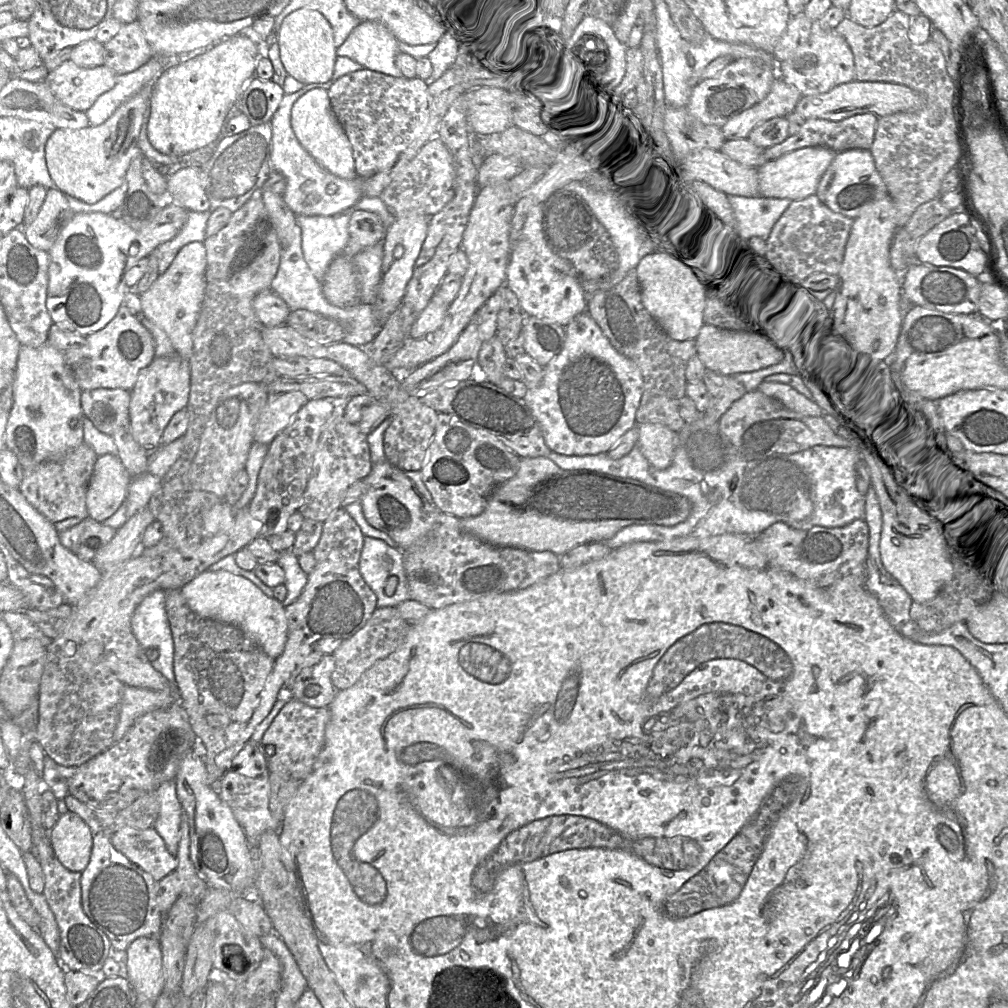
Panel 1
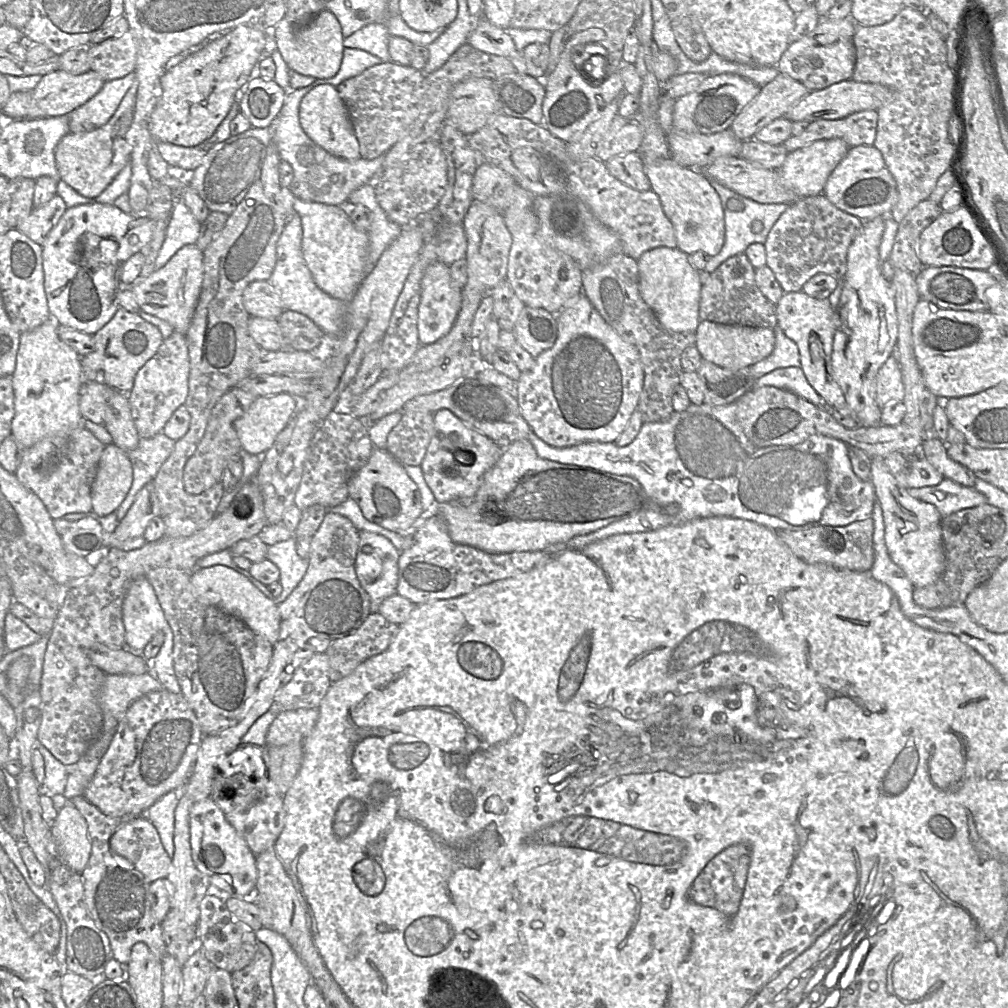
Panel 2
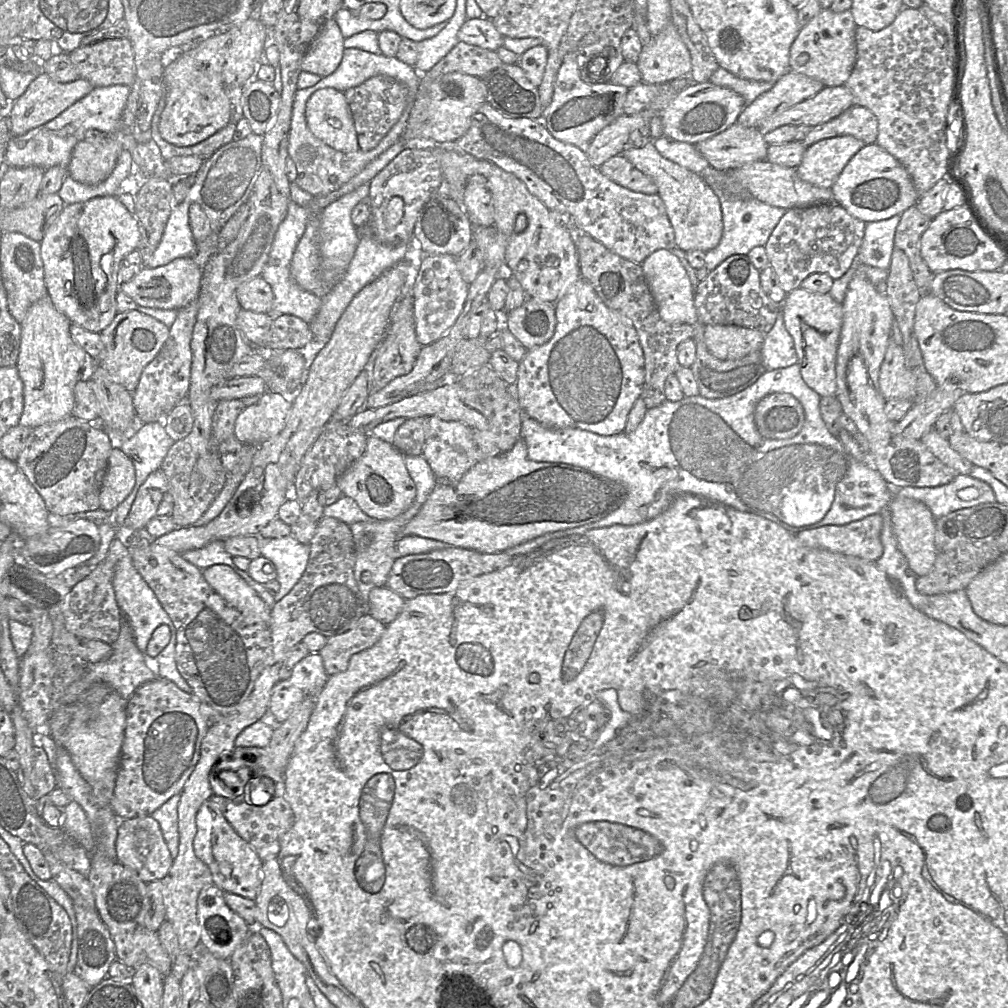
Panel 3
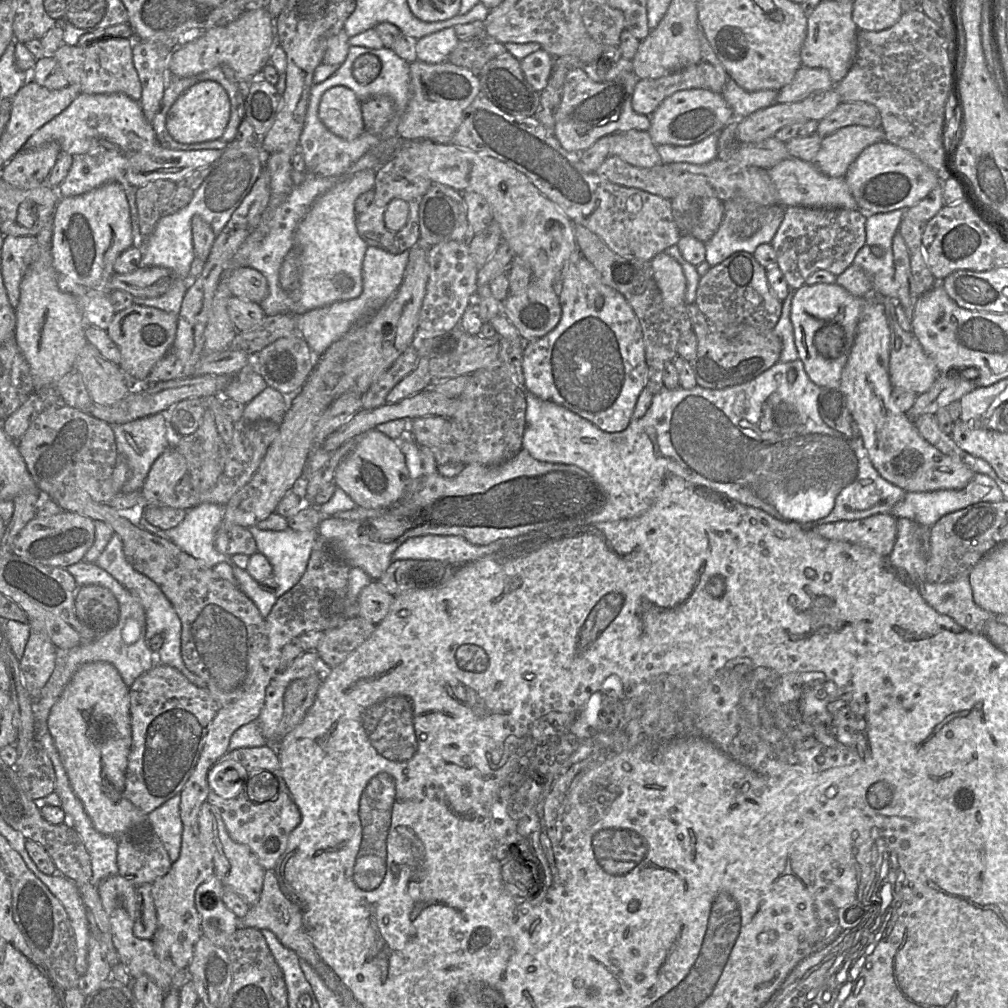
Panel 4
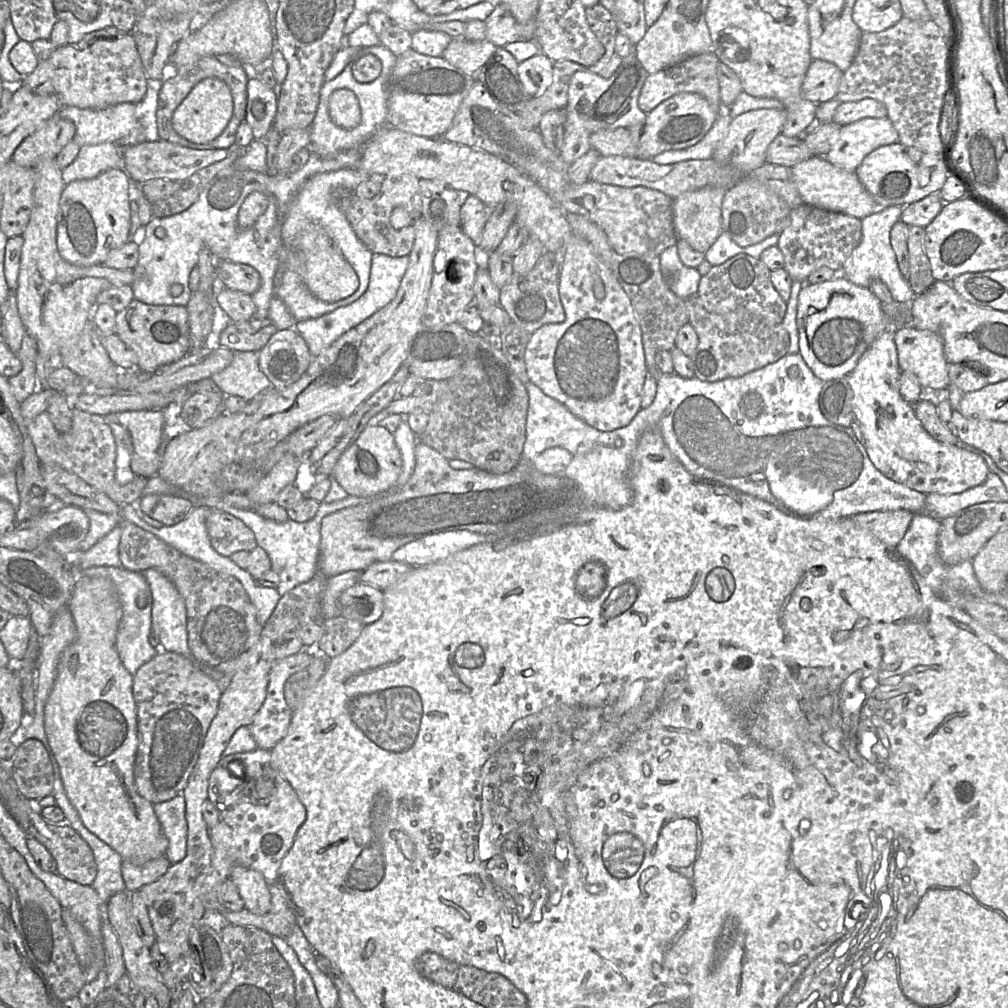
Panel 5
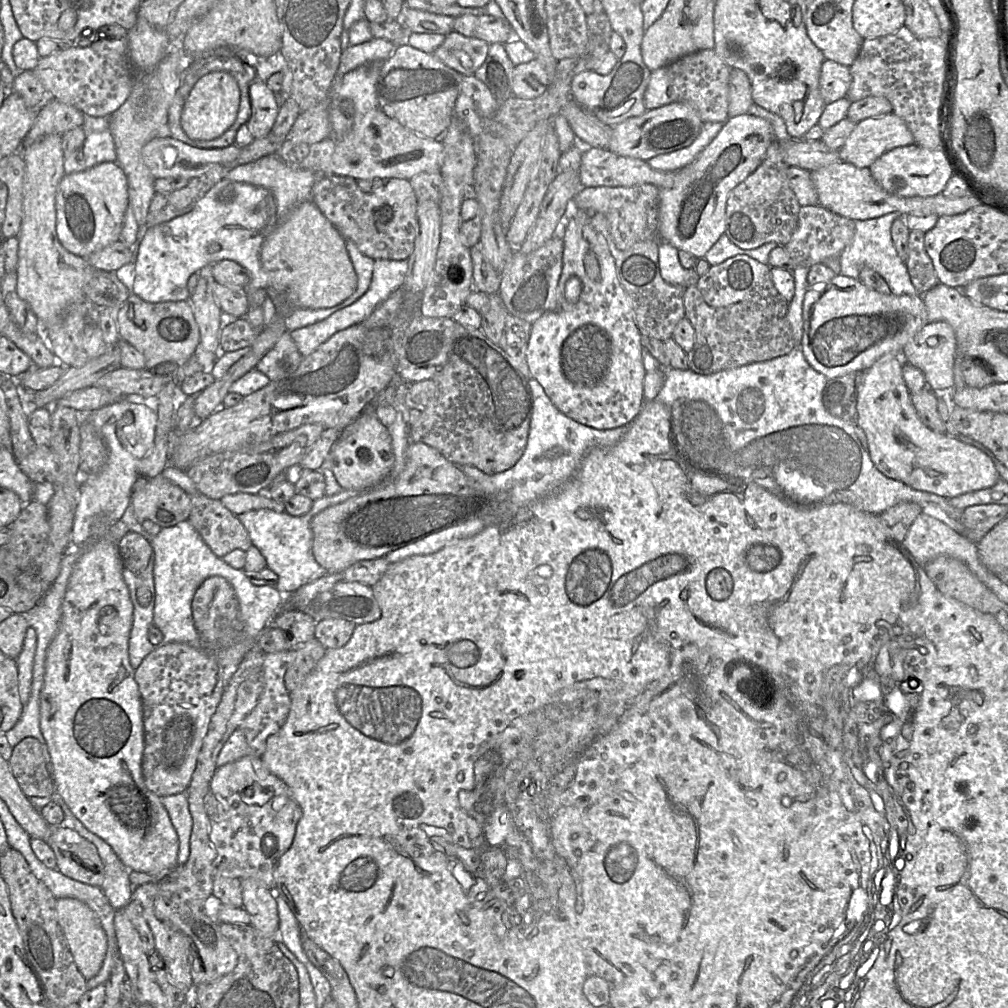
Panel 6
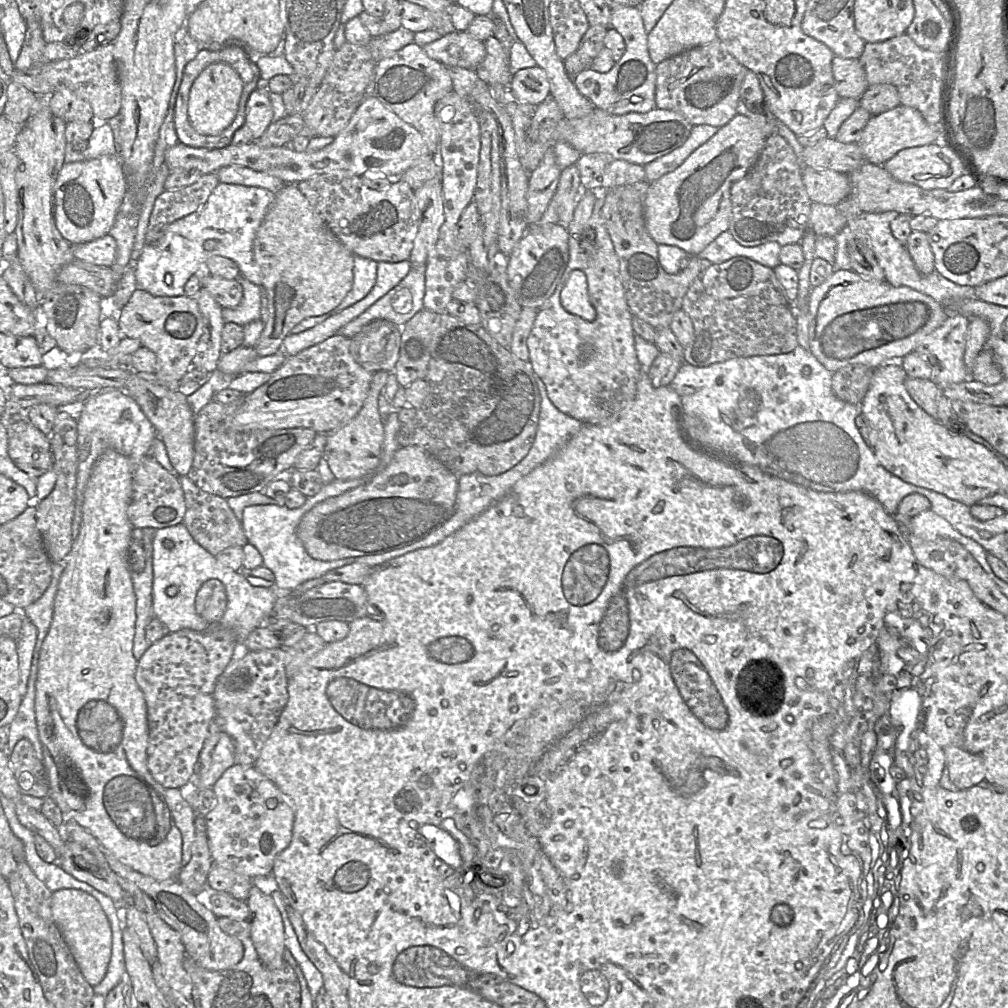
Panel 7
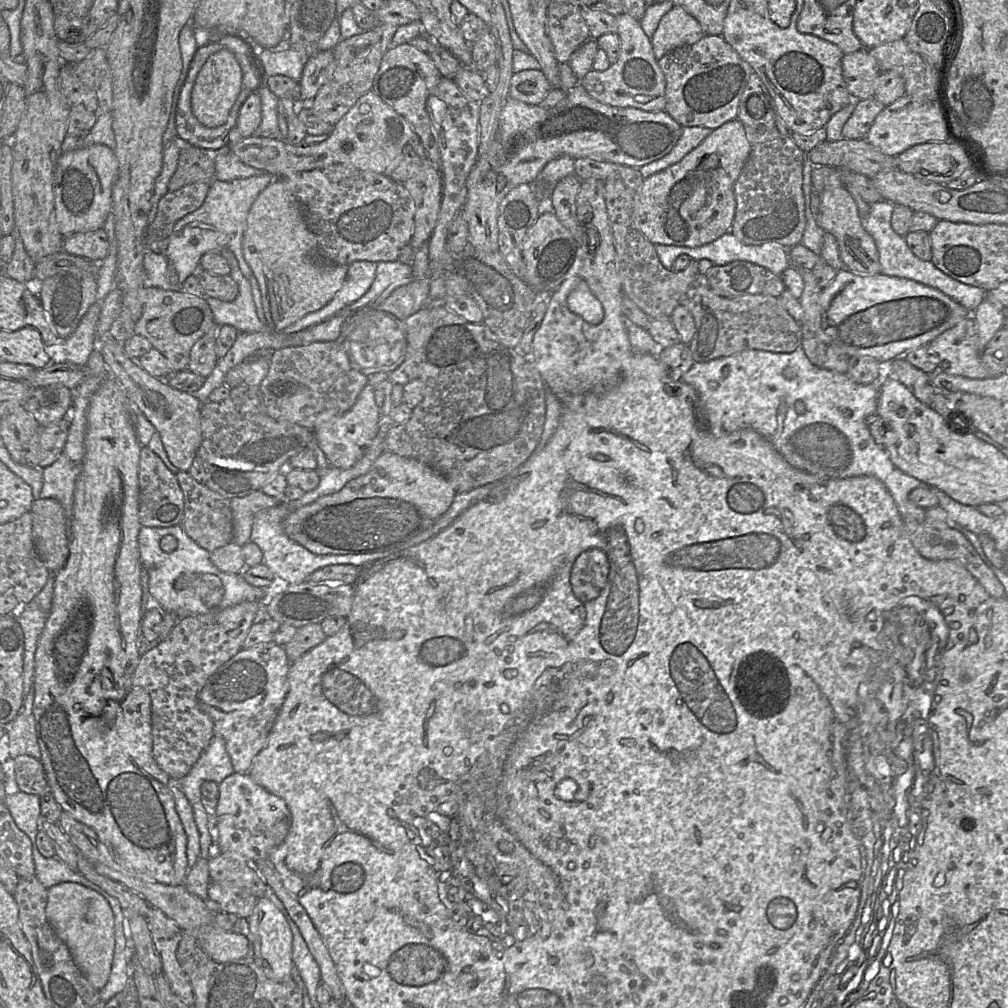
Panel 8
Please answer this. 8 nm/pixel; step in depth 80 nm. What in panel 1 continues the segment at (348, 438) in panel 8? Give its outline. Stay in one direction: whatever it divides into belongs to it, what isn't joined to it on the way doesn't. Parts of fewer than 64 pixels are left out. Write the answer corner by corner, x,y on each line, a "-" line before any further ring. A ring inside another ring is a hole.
387,460
373,464
370,473
362,480
365,481
367,487
360,500
366,521
376,529
385,532
403,552
431,529
442,512
436,505
427,502
414,483
404,475
404,471

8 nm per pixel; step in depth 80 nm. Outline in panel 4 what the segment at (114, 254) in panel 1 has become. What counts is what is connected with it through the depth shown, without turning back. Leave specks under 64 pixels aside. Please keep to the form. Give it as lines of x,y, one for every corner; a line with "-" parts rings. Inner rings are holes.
108,182
84,194
60,197
53,215
52,257
57,284
62,292
74,296
83,312
85,329
96,327
106,331
116,314
111,304
107,283
114,272
117,257
133,245
133,227
126,192
121,183

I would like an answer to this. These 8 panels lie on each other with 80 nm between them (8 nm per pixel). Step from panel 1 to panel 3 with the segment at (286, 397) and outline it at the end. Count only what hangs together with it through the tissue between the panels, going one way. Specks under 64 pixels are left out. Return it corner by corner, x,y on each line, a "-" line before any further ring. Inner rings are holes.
266,391
259,400
244,409
234,425
234,436
241,444
259,447
284,428
292,402
281,394

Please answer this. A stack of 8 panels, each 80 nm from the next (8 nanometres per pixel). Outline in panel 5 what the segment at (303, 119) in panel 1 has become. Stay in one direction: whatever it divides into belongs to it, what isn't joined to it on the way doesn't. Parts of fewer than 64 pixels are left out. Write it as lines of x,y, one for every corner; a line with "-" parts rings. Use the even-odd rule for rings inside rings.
337,89
330,95
328,111
332,122
340,128
350,130
360,124
360,105
349,89

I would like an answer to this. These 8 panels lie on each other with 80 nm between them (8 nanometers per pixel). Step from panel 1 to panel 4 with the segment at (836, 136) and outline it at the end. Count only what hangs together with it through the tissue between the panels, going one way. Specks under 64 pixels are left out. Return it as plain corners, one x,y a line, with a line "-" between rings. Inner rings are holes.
867,102
840,103
819,121
816,133
821,137
826,137
843,127
853,125
879,128
881,114
874,105

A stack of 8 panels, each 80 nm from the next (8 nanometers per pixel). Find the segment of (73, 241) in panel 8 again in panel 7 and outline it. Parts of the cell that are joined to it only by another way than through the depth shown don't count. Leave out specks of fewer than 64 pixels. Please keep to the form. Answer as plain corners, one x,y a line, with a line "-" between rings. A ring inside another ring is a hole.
109,234
93,241
71,245
73,255
76,259
111,267
116,260
117,243

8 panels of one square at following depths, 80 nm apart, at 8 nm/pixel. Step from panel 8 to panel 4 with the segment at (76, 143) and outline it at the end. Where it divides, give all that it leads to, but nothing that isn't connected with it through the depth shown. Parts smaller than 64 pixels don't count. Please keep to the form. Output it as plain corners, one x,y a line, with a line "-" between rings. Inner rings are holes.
92,145
87,153
72,157
69,172
57,188
60,197
81,195
112,181
127,185
122,150

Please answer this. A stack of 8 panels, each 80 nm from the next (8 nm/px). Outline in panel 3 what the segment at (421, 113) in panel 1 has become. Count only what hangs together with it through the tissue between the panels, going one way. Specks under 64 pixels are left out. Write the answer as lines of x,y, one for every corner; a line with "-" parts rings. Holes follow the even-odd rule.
384,75
373,76
359,86
347,89
344,95
353,116
358,144
362,151
369,151
380,143
411,100
411,93
404,84

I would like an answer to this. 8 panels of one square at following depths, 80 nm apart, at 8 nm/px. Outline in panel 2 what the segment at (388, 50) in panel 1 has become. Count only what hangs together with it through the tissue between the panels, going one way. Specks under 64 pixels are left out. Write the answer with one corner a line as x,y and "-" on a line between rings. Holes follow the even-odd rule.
370,23
357,30
343,41
344,48
366,51
381,59
383,63
392,62
388,42
390,34
384,23

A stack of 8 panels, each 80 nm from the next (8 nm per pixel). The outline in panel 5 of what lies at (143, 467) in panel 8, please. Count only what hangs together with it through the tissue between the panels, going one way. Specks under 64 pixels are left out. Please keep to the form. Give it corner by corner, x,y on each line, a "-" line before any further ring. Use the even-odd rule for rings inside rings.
160,494
142,496
136,505
146,516
160,522
165,527
181,522
194,507
189,500

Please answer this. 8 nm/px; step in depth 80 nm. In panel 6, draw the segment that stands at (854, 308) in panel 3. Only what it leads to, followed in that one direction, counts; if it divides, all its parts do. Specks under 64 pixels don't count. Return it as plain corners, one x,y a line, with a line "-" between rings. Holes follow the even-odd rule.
886,354
870,368
860,372
855,421
864,430
870,457
876,468
885,476
915,490
952,498
964,493
990,488
1000,479
992,459
978,448
959,439
932,431
918,417
911,394
903,380
901,354

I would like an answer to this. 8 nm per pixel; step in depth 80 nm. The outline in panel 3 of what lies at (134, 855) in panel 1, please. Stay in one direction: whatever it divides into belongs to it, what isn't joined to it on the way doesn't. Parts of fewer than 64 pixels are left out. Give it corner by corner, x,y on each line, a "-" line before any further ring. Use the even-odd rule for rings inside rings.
150,815
121,819
115,848
116,860
121,865
135,871
145,883
163,879
173,863
159,824

